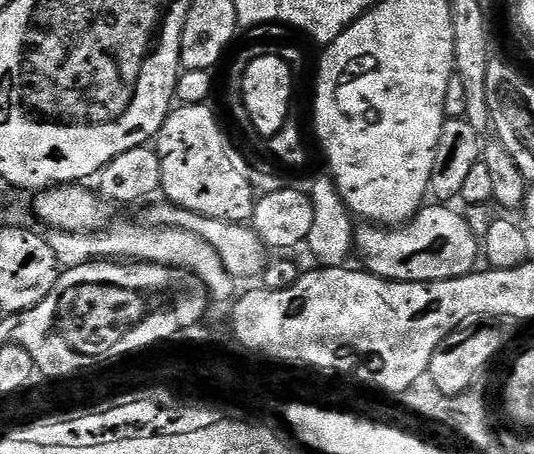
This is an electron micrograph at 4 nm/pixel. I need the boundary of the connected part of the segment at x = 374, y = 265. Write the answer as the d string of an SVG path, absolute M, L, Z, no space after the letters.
M445 204L422 205L417 215L404 226L386 228L376 224L361 224L356 227L355 254L361 257L364 269L369 273L386 278L389 282L438 282L439 280L451 280L462 278L474 273L479 262L479 238L471 232L464 213L449 210Z

